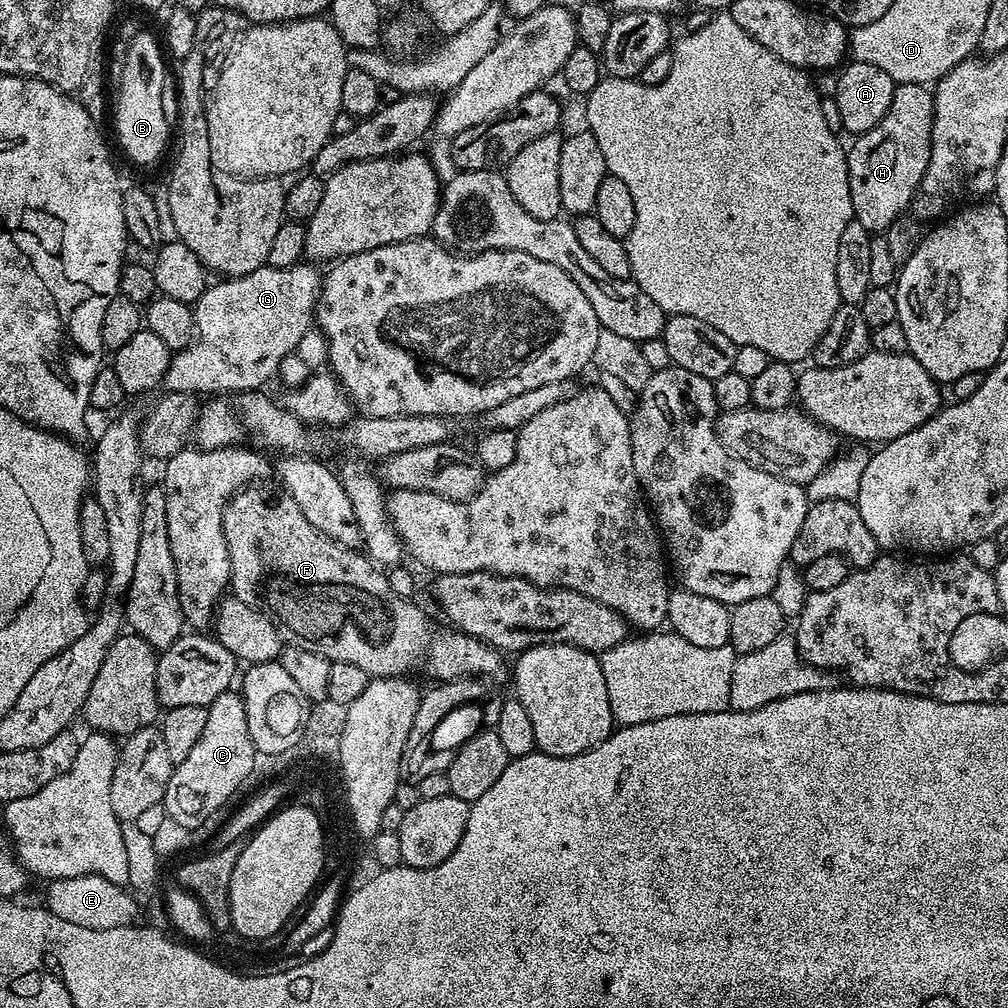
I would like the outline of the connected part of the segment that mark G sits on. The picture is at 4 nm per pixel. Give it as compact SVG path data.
M301 262L289 268L254 270L245 276L221 279L220 284L205 287L204 293L194 305L196 330L182 351L175 353L164 375L163 387L169 392L212 392L216 394L243 394L263 389L268 379L275 377L280 363L293 355L304 340L304 335L314 324L316 297L320 295L322 272L315 263Z

